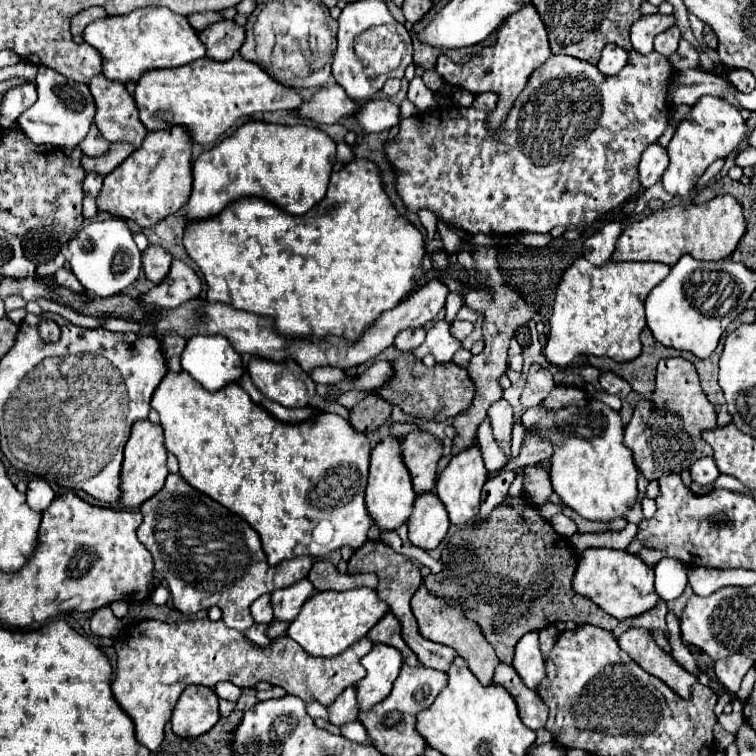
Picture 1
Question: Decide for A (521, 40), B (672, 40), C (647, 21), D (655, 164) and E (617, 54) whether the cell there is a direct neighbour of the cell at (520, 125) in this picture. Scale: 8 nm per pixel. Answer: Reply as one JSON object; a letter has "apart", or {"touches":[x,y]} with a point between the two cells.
{"A":{"touches":[530,75]},"B":{"touches":[660,54]},"C":{"touches":[642,52]},"D":{"touches":[640,161]},"E":{"touches":[617,72]}}

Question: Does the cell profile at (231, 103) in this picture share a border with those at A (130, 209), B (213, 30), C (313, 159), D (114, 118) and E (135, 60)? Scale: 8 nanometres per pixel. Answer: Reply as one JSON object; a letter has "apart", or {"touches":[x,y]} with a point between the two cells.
{"A":{"touches":[173,126]},"B":{"touches":[221,60]},"C":{"touches":[214,143]},"D":{"touches":[138,113]},"E":{"touches":[170,67]}}

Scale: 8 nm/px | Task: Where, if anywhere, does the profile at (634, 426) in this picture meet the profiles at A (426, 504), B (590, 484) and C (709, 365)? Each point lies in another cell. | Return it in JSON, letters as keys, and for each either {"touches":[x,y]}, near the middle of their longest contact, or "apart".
{"A":"apart","B":{"touches":[629,449]},"C":{"touches":[704,391]}}

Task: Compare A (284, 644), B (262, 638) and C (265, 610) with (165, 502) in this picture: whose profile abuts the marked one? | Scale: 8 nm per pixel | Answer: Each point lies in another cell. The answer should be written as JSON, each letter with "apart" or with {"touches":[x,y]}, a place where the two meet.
{"A":{"touches":[232,628]},"B":{"touches":[249,627]},"C":{"touches":[253,604]}}

